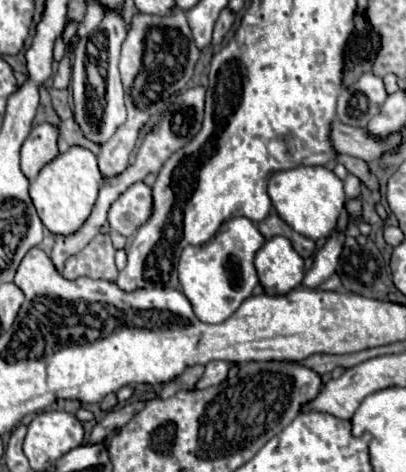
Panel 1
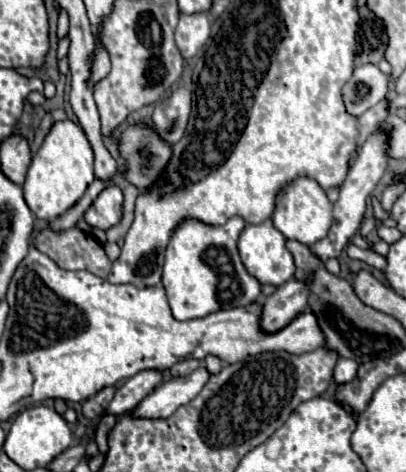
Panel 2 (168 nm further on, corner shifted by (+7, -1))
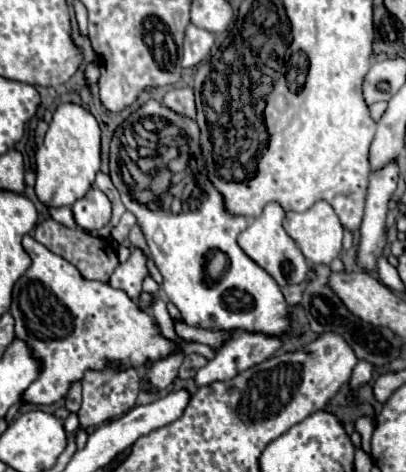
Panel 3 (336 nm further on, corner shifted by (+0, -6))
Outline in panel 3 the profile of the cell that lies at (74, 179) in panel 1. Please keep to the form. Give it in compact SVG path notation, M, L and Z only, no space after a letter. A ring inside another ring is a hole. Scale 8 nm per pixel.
M63 102L55 108L45 134L43 146L37 148L37 182L35 192L47 206L71 206L91 188L101 166L99 124L95 116L75 102Z

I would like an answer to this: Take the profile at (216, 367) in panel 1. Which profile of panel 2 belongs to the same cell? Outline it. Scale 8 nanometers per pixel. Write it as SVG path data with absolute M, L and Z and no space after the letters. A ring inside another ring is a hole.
M202 365L186 377L166 381L160 387L156 387L146 399L142 399L136 405L136 409L132 411L132 415L152 417L152 419L170 417L180 405L190 403L202 391L202 387L208 383L208 379L210 379L210 373Z

